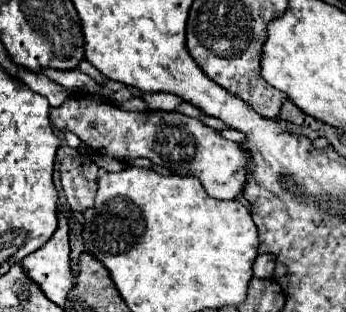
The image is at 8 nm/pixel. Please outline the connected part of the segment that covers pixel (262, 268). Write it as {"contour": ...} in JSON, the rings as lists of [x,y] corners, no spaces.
{"contour":[[[258,255],[252,265],[252,275],[254,277],[272,277],[274,267],[276,267],[276,261],[272,255]]]}

